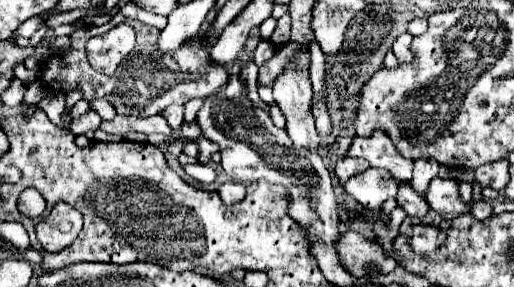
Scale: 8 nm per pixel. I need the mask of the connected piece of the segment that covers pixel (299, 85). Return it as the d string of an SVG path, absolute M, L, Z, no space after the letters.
M310 52L302 66L294 66L290 74L282 74L274 84L274 100L286 116L286 132L296 148L318 152L320 136L312 118L312 86L308 80Z

